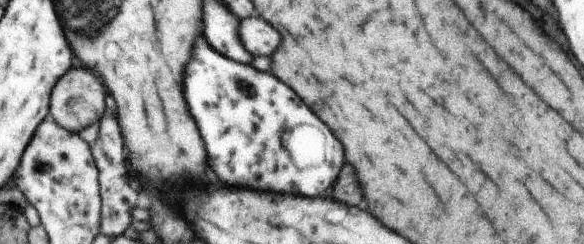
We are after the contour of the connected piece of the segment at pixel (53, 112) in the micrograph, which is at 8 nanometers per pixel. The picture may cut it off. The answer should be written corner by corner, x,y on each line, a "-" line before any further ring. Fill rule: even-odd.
74,68
74,72
70,70
70,73
67,73
61,80
62,82
59,81
54,89
54,98
50,98
49,118
64,130
80,133
90,124
94,124
96,120
100,120
100,116
104,114
106,110
104,108
104,98
106,98
104,86
98,80
98,76
94,76
86,68

